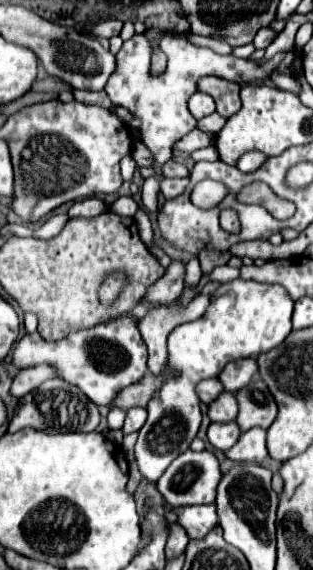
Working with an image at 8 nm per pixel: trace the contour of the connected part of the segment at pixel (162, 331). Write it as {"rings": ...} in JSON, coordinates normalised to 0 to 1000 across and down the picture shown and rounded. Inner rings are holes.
{"rings":[[[636,514],[591,539],[565,539],[565,535],[489,539],[457,560],[444,560],[444,584],[476,612],[476,637],[470,640],[476,640],[482,654],[508,658],[534,640],[534,630],[540,630],[534,588],[565,570],[636,560],[661,539],[668,539],[668,518]]]}

